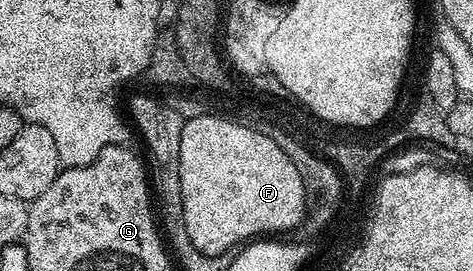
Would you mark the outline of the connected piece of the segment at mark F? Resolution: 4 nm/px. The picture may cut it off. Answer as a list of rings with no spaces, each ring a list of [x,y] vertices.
[[[217,113],[186,118],[179,141],[179,185],[185,194],[185,219],[189,219],[187,232],[189,235],[193,235],[193,243],[197,243],[197,247],[201,247],[201,251],[225,251],[225,247],[229,247],[229,243],[237,243],[237,239],[245,239],[245,235],[253,235],[253,231],[277,231],[277,227],[293,227],[293,223],[297,223],[301,219],[301,212],[307,208],[306,182],[300,176],[299,170],[292,164],[291,157],[287,157],[283,149],[270,137],[263,137],[255,129]]]

